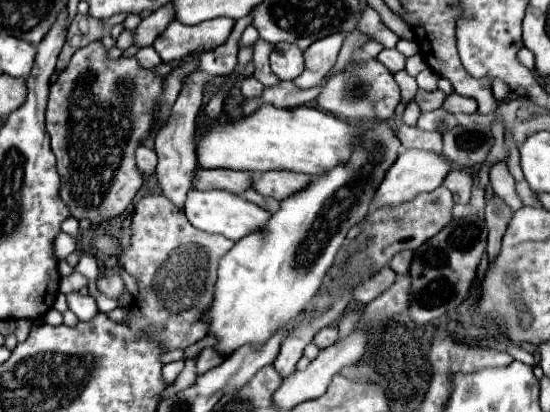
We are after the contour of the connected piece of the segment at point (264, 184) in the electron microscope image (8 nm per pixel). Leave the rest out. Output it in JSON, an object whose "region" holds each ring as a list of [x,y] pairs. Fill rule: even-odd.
{"region":[[[271,170],[271,172],[255,176],[253,188],[263,196],[271,196],[275,200],[285,200],[293,192],[303,190],[309,182],[311,182],[311,176],[305,176],[305,174],[299,174],[299,172]]]}

